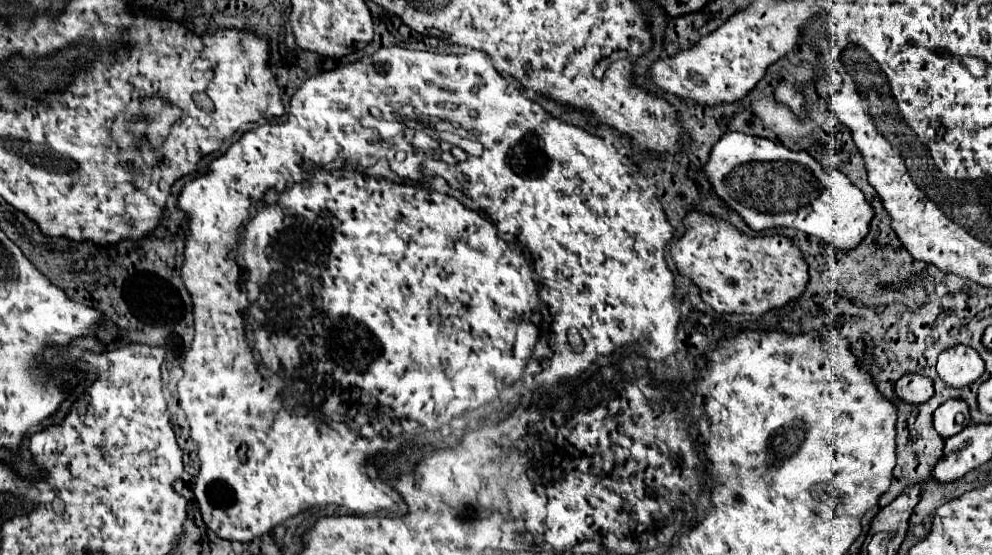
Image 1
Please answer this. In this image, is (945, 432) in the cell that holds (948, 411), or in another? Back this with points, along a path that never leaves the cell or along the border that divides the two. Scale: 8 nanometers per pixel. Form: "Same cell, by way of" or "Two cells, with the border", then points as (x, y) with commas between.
Same cell, by way of (947, 422)

